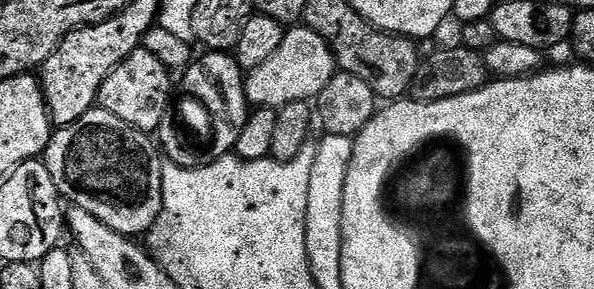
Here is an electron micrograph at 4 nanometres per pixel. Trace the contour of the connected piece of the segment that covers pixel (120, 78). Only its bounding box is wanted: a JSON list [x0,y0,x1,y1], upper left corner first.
[98,48,173,131]

